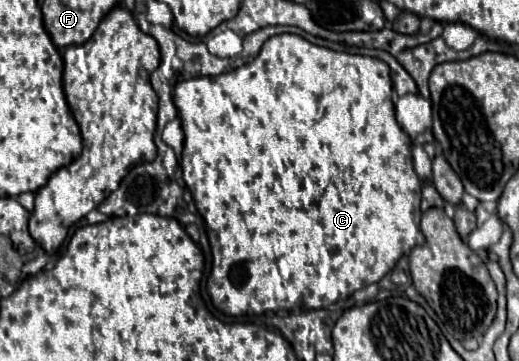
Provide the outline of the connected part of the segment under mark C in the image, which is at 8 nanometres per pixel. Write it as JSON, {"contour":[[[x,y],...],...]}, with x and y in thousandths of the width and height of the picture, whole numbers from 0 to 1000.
{"contour":[[[528,97],[528,102],[520,102],[520,108],[516,108],[516,114],[513,114],[513,119],[509,119],[509,125],[505,125],[505,136],[501,136],[501,147],[497,147],[497,158],[493,158],[493,163],[489,163],[489,169],[482,169],[482,175],[474,175],[474,180],[470,180],[470,186],[459,186],[459,191],[451,191],[451,197],[439,197],[439,202],[428,202],[428,208],[416,208],[416,213],[374,213],[374,219],[362,219],[362,224],[351,224],[351,230],[343,230],[343,235],[339,235],[339,247],[335,247],[335,291],[339,291],[339,302],[343,302],[343,324],[347,324],[347,335],[351,335],[351,363],[355,363],[355,413],[351,413],[351,429],[347,429],[347,457],[351,457],[351,474],[355,474],[355,485],[351,485],[351,490],[355,490],[355,501],[358,501],[358,518],[362,518],[362,524],[366,524],[366,535],[370,535],[370,546],[374,546],[374,562],[378,562],[378,579],[382,579],[382,590],[385,590],[385,596],[389,596],[389,607],[393,607],[393,596],[397,596],[397,612],[393,612],[393,618],[397,618],[397,640],[401,640],[401,668],[405,668],[405,690],[408,690],[408,751],[405,751],[405,767],[401,767],[401,784],[397,784],[397,801],[401,801],[401,812],[405,812],[405,823],[408,823],[408,839],[412,839],[412,850],[416,850],[416,856],[424,856],[424,861],[428,861],[428,867],[435,867],[435,873],[486,873],[486,867],[493,867],[493,873],[501,873],[501,867],[516,867],[516,861],[536,861],[536,856],[570,856],[570,850],[597,850],[597,856],[620,856],[620,850],[632,850],[632,845],[640,845],[640,839],[647,839],[647,834],[651,834],[651,828],[667,828],[667,823],[671,823],[671,817],[678,817],[678,812],[682,812],[682,806],[690,806],[690,801],[697,801],[697,795],[705,795],[705,789],[713,789],[713,784],[728,784],[728,778],[732,778],[732,773],[736,773],[736,767],[740,767],[740,762],[744,762],[744,756],[748,756],[748,751],[755,751],[755,740],[759,740],[759,734],[763,734],[763,723],[767,723],[767,717],[771,717],[771,712],[775,712],[775,706],[778,706],[778,701],[786,701],[786,695],[790,695],[790,690],[794,690],[794,684],[802,684],[802,679],[809,679],[809,673],[813,673],[813,668],[817,668],[817,651],[813,651],[813,645],[809,645],[809,629],[805,629],[805,601],[802,601],[802,596],[805,596],[805,590],[809,590],[809,584],[805,584],[805,579],[809,579],[809,551],[813,551],[813,501],[809,501],[809,490],[805,490],[805,485],[802,485],[802,474],[798,474],[798,463],[794,463],[794,418],[790,418],[790,402],[794,402],[794,385],[790,385],[790,380],[786,380],[786,374],[782,374],[782,368],[778,368],[778,363],[775,363],[775,352],[767,352],[767,335],[763,335],[763,319],[759,319],[759,285],[755,285],[755,219],[751,219],[751,186],[748,186],[748,180],[744,180],[744,175],[740,175],[740,169],[732,169],[732,163],[721,163],[721,158],[701,158],[701,152],[674,152],[674,147],[655,147],[655,141],[640,141],[640,136],[628,136],[628,130],[613,130],[613,125],[601,125],[601,119],[593,119],[593,114],[590,114],[590,108],[586,108],[586,102],[578,102],[578,97]]]}

